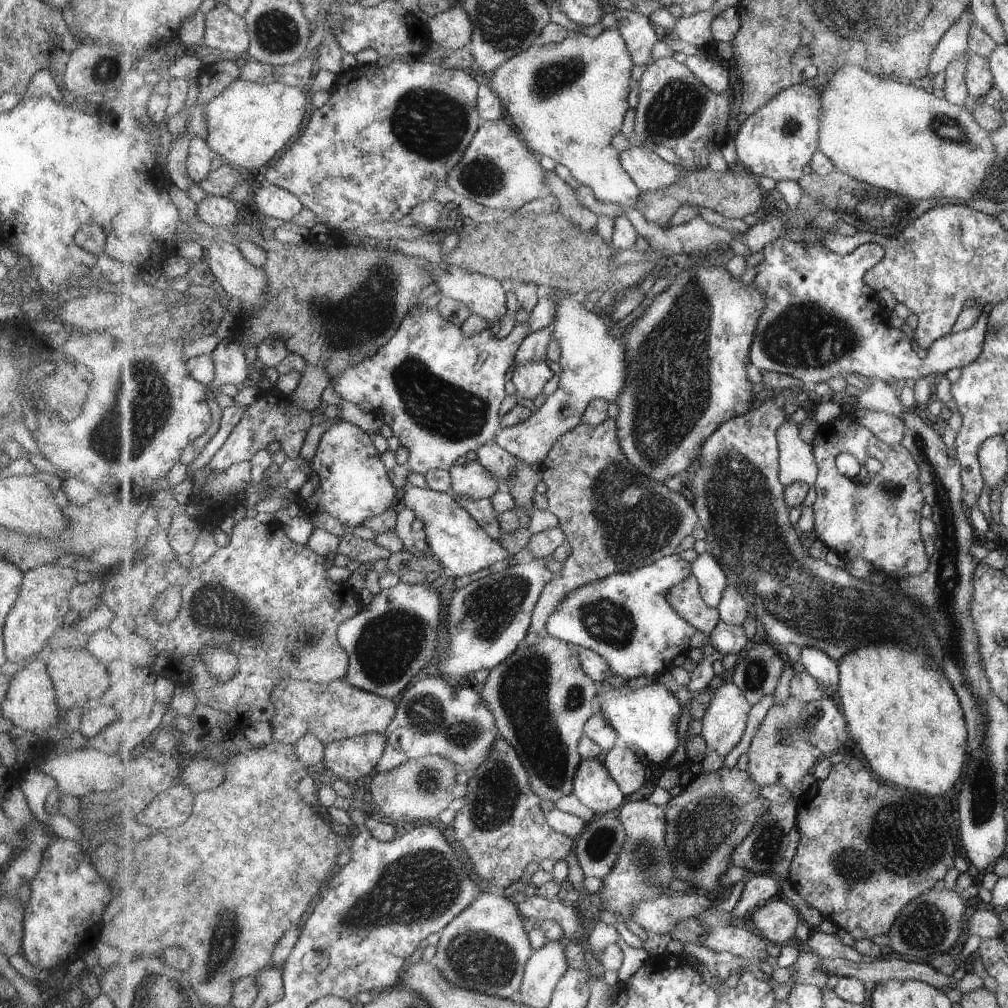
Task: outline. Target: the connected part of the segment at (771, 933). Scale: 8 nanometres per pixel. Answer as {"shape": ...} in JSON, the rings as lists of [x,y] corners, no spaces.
{"shape":[[[776,897],[757,907],[752,914],[755,931],[771,944],[787,945],[789,940],[795,942],[797,926],[801,924],[799,912],[785,902],[785,898]]]}

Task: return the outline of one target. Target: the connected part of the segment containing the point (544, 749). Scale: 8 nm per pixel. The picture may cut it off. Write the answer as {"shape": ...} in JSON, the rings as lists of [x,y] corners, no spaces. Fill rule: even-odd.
{"shape":[[[546,636],[539,644],[530,647],[519,647],[499,666],[490,671],[481,689],[481,696],[489,710],[495,714],[500,736],[503,737],[522,757],[527,774],[535,794],[543,800],[557,802],[563,796],[573,794],[574,778],[582,763],[579,754],[579,743],[584,736],[587,721],[600,712],[599,683],[596,683],[583,668],[579,660],[576,644]]]}

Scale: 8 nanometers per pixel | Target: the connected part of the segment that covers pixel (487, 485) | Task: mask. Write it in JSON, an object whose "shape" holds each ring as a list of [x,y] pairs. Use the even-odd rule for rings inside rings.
{"shape":[[[478,460],[451,467],[450,492],[455,496],[469,496],[475,500],[491,499],[499,488],[499,480]]]}

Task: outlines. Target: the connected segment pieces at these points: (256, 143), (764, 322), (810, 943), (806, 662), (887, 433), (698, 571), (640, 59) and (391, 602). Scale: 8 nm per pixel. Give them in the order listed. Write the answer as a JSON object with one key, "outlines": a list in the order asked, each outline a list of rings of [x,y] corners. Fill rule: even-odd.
{"outlines":[[[[239,78],[227,86],[219,96],[206,105],[208,120],[206,141],[215,154],[224,156],[227,162],[241,168],[264,168],[273,162],[279,152],[284,152],[293,140],[300,136],[301,124],[307,118],[308,91],[276,80],[272,82],[253,82]]],[[[780,238],[763,250],[764,260],[757,265],[755,286],[765,292],[767,306],[759,318],[755,340],[750,350],[750,362],[763,372],[778,372],[791,375],[801,383],[828,383],[831,378],[846,374],[861,374],[867,378],[879,378],[887,384],[904,380],[921,380],[934,373],[945,375],[951,368],[965,368],[979,358],[985,340],[991,306],[979,305],[979,316],[972,327],[944,336],[935,343],[932,350],[922,353],[907,334],[889,325],[890,312],[885,310],[879,294],[866,281],[866,274],[886,255],[885,249],[877,243],[865,243],[849,254],[839,254],[821,242],[807,246],[795,240]]],[[[818,928],[805,941],[805,948],[817,953],[822,959],[845,959],[851,962],[863,962],[868,958],[859,954],[855,948],[845,944],[838,933],[826,934]]],[[[811,646],[801,649],[799,661],[804,666],[804,670],[811,676],[819,680],[821,686],[825,686],[825,690],[830,693],[830,696],[836,696],[840,682],[840,668],[838,661],[829,656],[827,652]]],[[[857,410],[855,412],[856,419],[859,424],[863,424],[865,428],[870,428],[879,440],[895,446],[896,444],[903,444],[905,438],[906,423],[903,419],[885,414],[885,412],[877,412],[877,410]]],[[[707,550],[697,555],[691,564],[691,570],[699,581],[703,600],[711,607],[718,607],[723,602],[723,594],[730,584],[721,562],[715,558],[713,552]]],[[[617,9],[614,14],[617,20],[616,27],[627,42],[634,65],[646,69],[651,64],[655,64],[655,60],[651,57],[651,50],[659,40],[649,22],[649,17],[625,9]]],[[[400,582],[390,589],[382,589],[373,600],[365,605],[363,612],[341,623],[338,630],[339,642],[350,656],[347,680],[367,692],[384,696],[389,700],[397,698],[408,688],[409,682],[419,674],[422,668],[432,664],[431,659],[437,652],[439,638],[449,636],[447,624],[447,605],[439,598],[438,584],[408,584]]]]}

